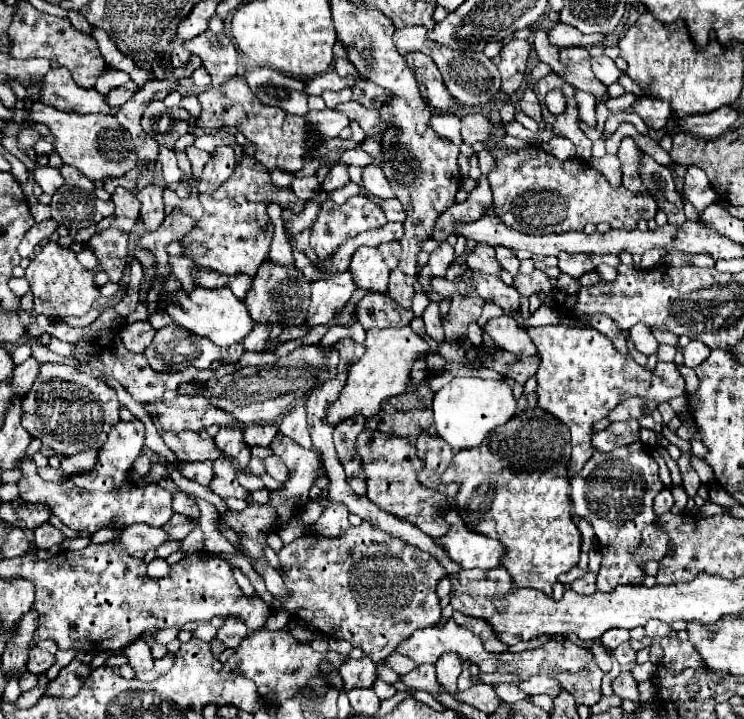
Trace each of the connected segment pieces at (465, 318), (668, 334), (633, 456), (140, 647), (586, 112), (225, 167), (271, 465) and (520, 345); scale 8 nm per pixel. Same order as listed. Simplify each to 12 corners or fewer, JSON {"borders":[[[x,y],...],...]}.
{"borders":[[[475,289],[455,295],[443,323],[445,339],[455,339],[479,319],[485,299]],[[654,327],[652,333],[659,344],[674,347],[679,337],[671,331]],[[643,443],[595,451],[573,511],[603,555],[599,591],[665,557],[659,467]],[[141,639],[123,649],[137,671],[153,667],[147,643]],[[577,91],[575,99],[581,117],[591,129],[595,121],[595,99],[591,93]],[[217,147],[205,165],[199,193],[213,193],[233,175],[235,153]],[[271,455],[265,459],[267,473],[279,483],[287,481],[285,463]],[[509,315],[483,329],[493,343],[517,355],[535,355],[527,331]]]}

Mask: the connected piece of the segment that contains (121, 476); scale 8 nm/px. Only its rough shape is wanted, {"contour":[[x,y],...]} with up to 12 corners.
{"contour":[[119,421],[91,471],[59,485],[21,461],[21,497],[69,529],[163,527],[171,493],[129,479],[145,427]]}

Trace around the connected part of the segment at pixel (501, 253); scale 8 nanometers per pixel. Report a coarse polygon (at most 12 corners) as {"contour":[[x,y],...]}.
{"contour":[[495,247],[497,261],[513,277],[519,275],[519,259],[507,247]]}

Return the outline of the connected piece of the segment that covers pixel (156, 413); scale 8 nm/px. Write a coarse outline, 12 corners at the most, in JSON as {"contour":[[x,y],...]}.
{"contour":[[205,397],[145,403],[163,431],[229,427],[231,415]]}

